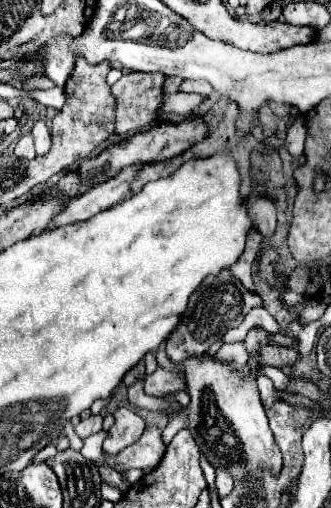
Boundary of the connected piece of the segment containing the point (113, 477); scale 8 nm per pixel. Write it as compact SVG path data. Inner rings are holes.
M103 467L103 469L99 469L99 473L101 473L101 477L103 477L105 481L109 481L109 483L117 485L121 491L125 491L125 485L121 485L123 479L121 479L121 475L119 475L117 471L113 471L113 469L109 469L109 467Z

